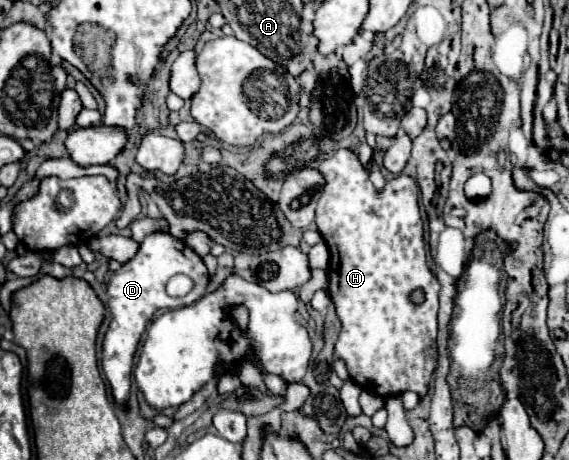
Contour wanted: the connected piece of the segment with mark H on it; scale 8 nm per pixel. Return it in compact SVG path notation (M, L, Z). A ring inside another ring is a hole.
M339 149L333 157L325 159L321 165L319 165L319 171L325 175L325 191L317 203L317 215L315 215L315 223L319 227L319 233L323 235L329 251L331 251L331 261L329 261L329 297L331 301L335 303L337 307L337 315L341 319L341 333L339 333L339 339L337 339L337 345L335 345L335 355L341 357L345 363L347 363L347 369L349 369L349 375L351 379L363 387L365 391L371 391L379 397L391 397L391 395L399 395L403 391L417 391L421 397L425 397L427 389L429 389L429 381L431 381L431 375L437 367L437 351L435 351L435 337L437 337L437 313L439 313L439 281L435 279L435 275L429 271L427 267L427 259L425 259L425 245L423 245L423 223L421 223L421 215L419 215L419 189L415 185L415 181L411 177L397 177L393 181L389 181L383 189L383 193L377 193L371 179L369 179L369 173L363 169L361 161L357 159L357 155L353 155L349 149ZM415 289L421 289L425 293L425 301L415 305L409 301L409 293L415 291Z

